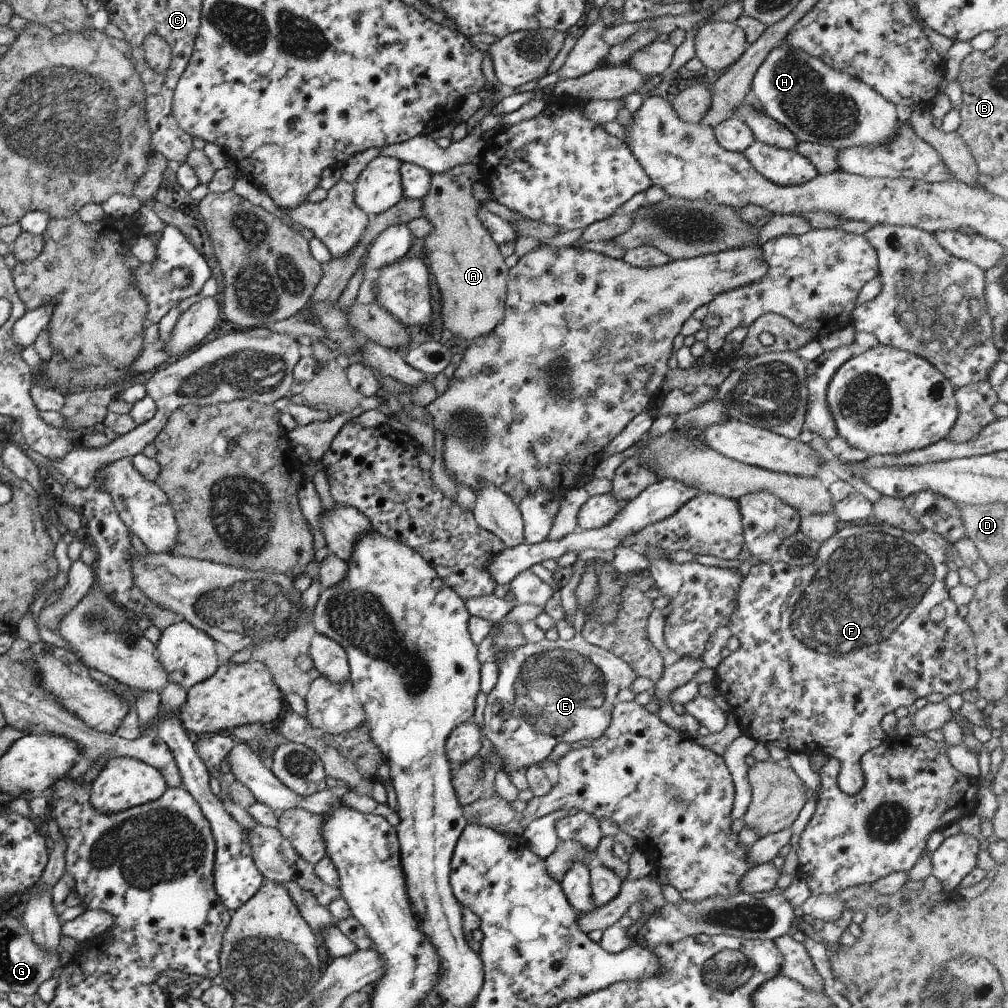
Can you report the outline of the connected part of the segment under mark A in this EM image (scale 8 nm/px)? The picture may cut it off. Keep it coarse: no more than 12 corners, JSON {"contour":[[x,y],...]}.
{"contour":[[476,163],[431,174],[426,264],[472,344],[504,319],[508,272],[478,218]]}

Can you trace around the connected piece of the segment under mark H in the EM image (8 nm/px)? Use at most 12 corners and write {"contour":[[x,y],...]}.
{"contour":[[790,48],[751,83],[798,141],[880,146],[896,108],[846,70]]}

